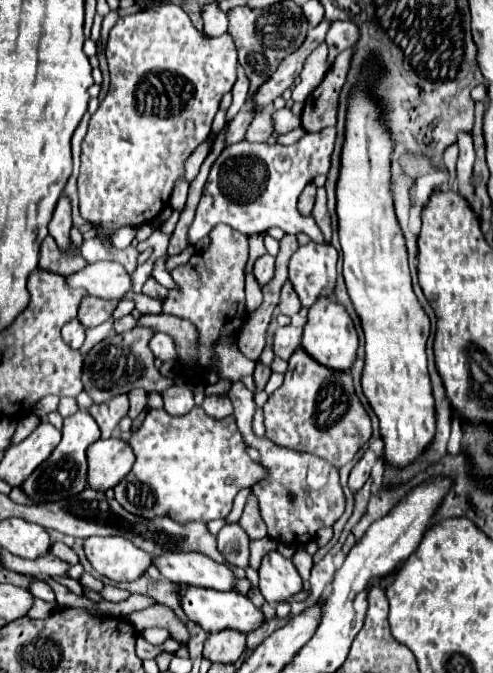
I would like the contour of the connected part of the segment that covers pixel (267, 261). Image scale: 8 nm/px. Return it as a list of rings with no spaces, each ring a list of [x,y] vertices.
[[[264,254],[254,262],[254,278],[258,280],[260,286],[264,286],[272,280],[272,276],[274,276],[274,258],[270,254]]]

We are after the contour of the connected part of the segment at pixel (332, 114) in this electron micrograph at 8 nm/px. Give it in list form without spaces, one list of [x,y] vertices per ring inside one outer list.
[[[352,48],[340,52],[322,84],[308,96],[302,112],[302,126],[306,132],[318,132],[326,126],[336,126],[338,98],[346,82],[346,74],[350,70],[352,54],[354,54]]]

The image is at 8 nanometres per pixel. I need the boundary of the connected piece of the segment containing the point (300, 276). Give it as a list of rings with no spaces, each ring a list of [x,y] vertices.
[[[306,244],[290,258],[290,282],[300,304],[310,308],[318,298],[328,298],[336,288],[336,260],[334,246]]]

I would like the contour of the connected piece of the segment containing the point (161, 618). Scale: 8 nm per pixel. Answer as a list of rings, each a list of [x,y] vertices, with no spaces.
[[[154,604],[146,610],[140,610],[140,612],[132,612],[126,616],[128,622],[136,628],[136,630],[144,630],[144,628],[164,628],[172,634],[174,640],[178,640],[180,644],[188,644],[188,630],[186,626],[178,620],[178,616],[174,614],[172,608],[168,606],[160,606],[160,604]]]

